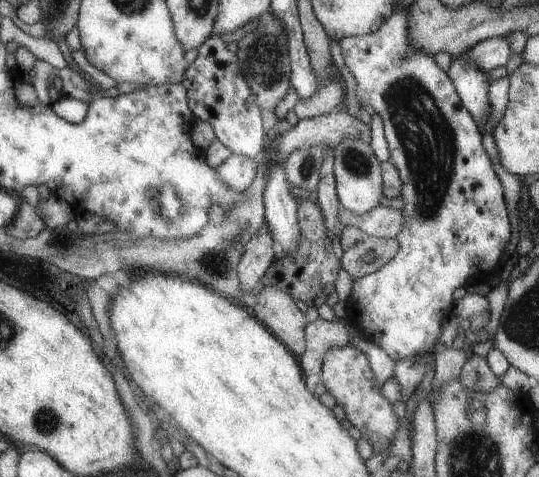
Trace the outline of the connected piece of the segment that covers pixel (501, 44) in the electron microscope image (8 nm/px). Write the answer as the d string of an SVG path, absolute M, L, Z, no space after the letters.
M508 35L485 39L467 49L464 56L477 68L488 73L498 66L506 66L510 59L510 45L507 40Z

